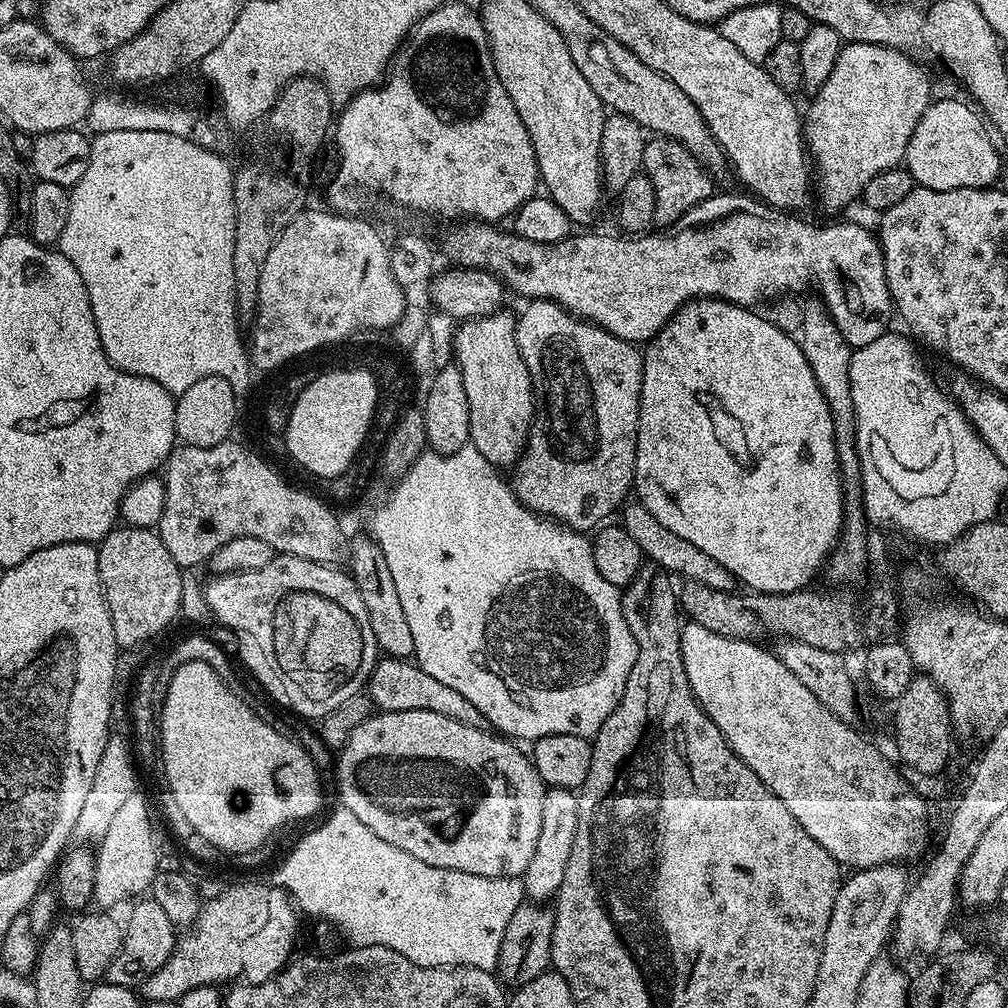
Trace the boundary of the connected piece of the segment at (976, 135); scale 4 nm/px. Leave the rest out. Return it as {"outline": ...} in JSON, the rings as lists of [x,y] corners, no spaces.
{"outline":[[[933,99],[928,109],[922,114],[918,126],[914,126],[914,134],[906,146],[903,167],[912,176],[913,185],[930,190],[958,190],[959,188],[990,188],[1000,179],[1002,161],[992,145],[993,137],[988,137],[989,129],[975,107],[963,104],[960,100]]]}

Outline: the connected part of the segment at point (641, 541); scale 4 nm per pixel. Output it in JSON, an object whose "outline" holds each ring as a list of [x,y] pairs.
{"outline":[[[628,502],[623,505],[623,512],[622,526],[628,531],[630,538],[634,538],[634,542],[638,542],[641,553],[651,563],[658,565],[669,574],[681,572],[685,576],[683,579],[693,584],[710,586],[714,590],[723,592],[737,591],[738,581],[730,570],[726,570],[726,566],[714,562],[714,558],[710,558],[710,554],[706,554],[706,550],[698,550],[698,546],[694,546],[694,542],[686,542],[682,538],[678,538],[678,534],[666,530],[666,526],[662,526],[662,522],[658,522],[658,518],[654,518],[654,514],[650,514],[650,510],[646,510],[646,506],[642,506],[638,502]]]}

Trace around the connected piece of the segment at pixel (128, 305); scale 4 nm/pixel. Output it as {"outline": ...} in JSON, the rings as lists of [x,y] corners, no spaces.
{"outline":[[[111,131],[98,133],[91,137],[90,166],[86,166],[86,174],[78,178],[78,182],[70,190],[70,214],[66,214],[66,230],[62,230],[62,238],[58,251],[82,274],[82,282],[88,291],[90,306],[94,314],[94,322],[98,330],[98,338],[102,342],[102,350],[106,358],[117,372],[129,372],[142,378],[150,378],[158,382],[170,393],[179,394],[190,390],[194,382],[202,382],[202,378],[217,376],[244,394],[248,388],[248,372],[250,373],[250,356],[246,344],[240,341],[240,332],[236,329],[238,313],[236,311],[236,283],[234,282],[234,190],[232,178],[233,165],[228,165],[223,155],[203,149],[186,138],[175,134],[155,131]]]}

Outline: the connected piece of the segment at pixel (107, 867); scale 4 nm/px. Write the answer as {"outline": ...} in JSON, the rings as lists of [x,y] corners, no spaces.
{"outline":[[[134,794],[126,798],[126,802],[122,802],[122,806],[114,813],[114,818],[110,818],[110,826],[106,826],[106,834],[99,837],[96,846],[92,904],[97,909],[112,910],[115,904],[128,899],[131,901],[151,889],[152,880],[158,871],[156,844],[152,841],[152,820],[148,817],[148,804],[140,794]]]}

